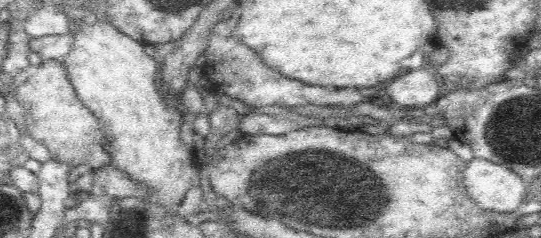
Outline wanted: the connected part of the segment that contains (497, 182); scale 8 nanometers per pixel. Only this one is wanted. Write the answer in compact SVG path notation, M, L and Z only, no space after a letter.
M474 158L463 171L461 183L481 209L499 214L515 211L525 199L525 183L515 170Z

